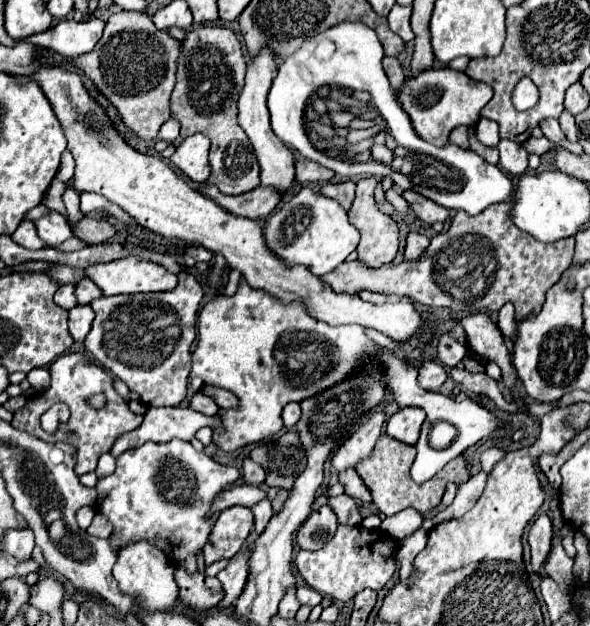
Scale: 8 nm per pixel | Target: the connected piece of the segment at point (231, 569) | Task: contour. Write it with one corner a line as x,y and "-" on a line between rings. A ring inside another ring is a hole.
252,540
236,556
230,558
230,562
224,570
218,572
216,578
222,582
222,588
224,588
224,600
220,602
220,608
228,608
242,594
244,584
248,580
248,554
250,554
250,550
252,550

